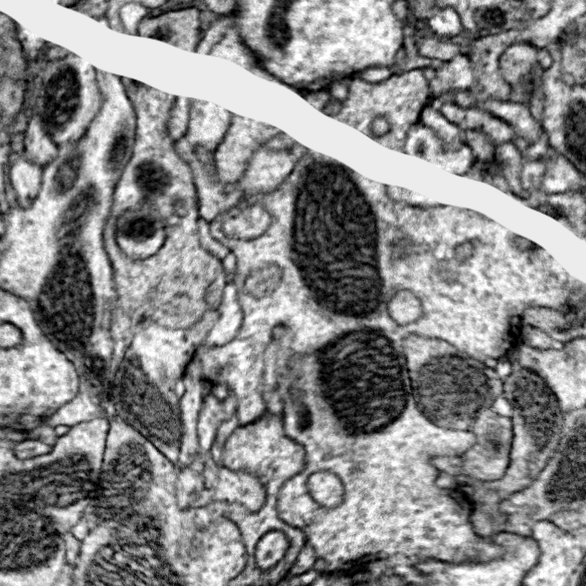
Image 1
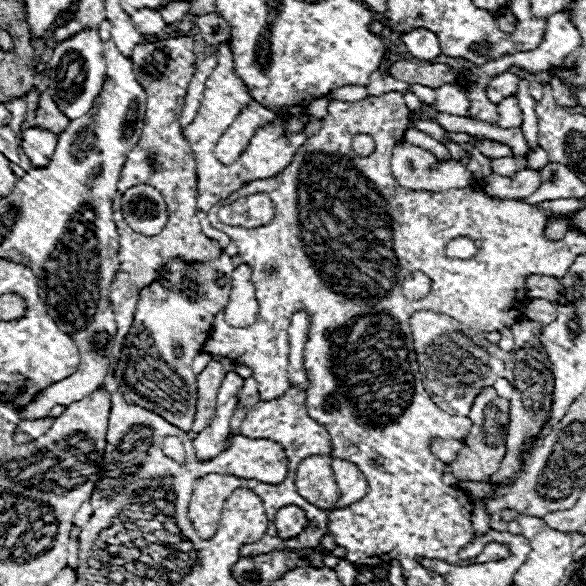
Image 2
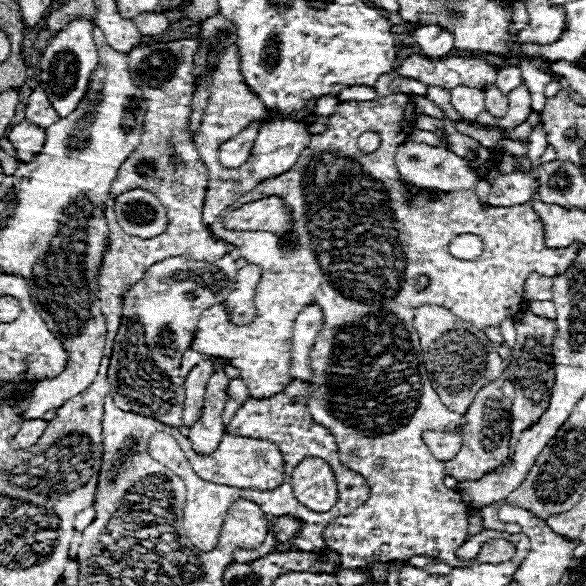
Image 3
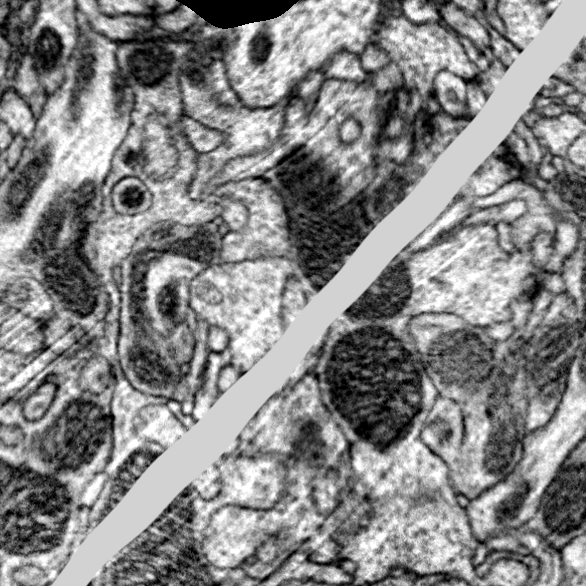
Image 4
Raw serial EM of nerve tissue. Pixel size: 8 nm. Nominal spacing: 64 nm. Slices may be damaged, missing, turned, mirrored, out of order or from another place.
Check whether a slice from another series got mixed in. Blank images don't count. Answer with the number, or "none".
none

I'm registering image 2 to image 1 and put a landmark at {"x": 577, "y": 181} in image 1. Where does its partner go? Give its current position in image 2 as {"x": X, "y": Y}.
{"x": 580, "y": 188}

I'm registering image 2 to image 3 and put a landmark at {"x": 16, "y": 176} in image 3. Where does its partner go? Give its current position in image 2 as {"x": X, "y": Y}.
{"x": 27, "y": 176}

